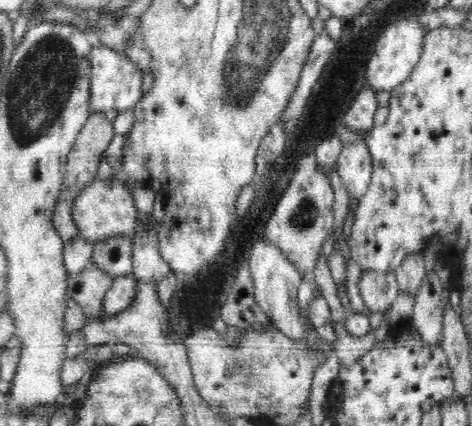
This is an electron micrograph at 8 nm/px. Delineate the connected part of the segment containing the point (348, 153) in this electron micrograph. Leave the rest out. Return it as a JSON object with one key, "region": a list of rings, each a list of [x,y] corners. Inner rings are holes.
{"region":[[[363,138],[342,149],[336,165],[340,180],[350,197],[358,199],[369,190],[373,170],[371,159]]]}

